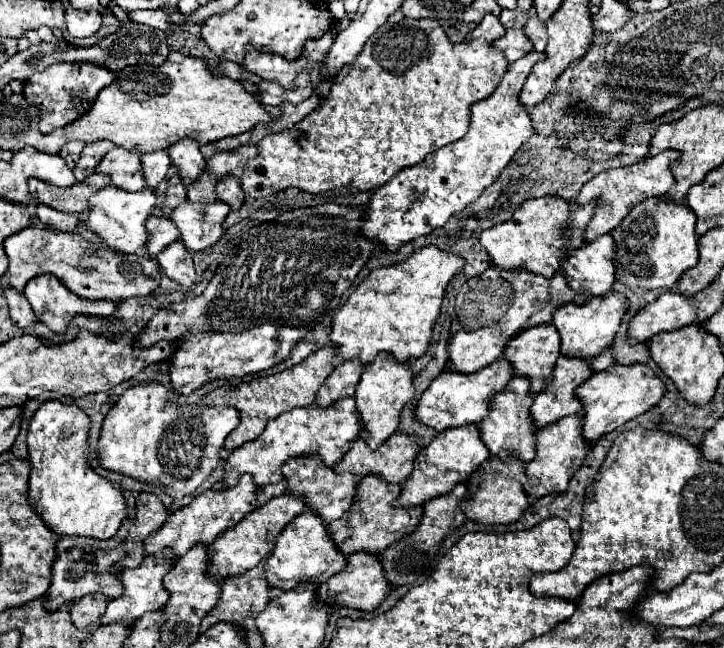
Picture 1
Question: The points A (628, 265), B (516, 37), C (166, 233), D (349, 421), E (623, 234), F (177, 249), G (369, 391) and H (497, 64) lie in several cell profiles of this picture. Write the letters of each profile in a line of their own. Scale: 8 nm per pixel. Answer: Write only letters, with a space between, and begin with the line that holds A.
A E
B
C
D
F
G
H

